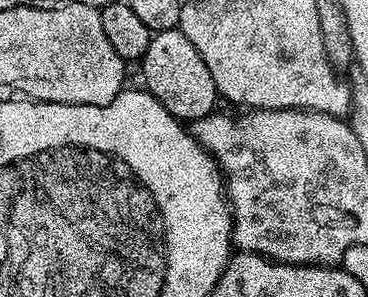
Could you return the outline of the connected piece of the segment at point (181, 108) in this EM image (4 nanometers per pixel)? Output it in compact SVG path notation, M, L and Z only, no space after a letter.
M178 27L152 34L152 42L146 47L146 55L139 62L138 69L144 72L142 85L146 92L158 99L158 103L162 103L162 107L166 107L166 111L181 123L202 119L217 108L218 94L206 62Z

